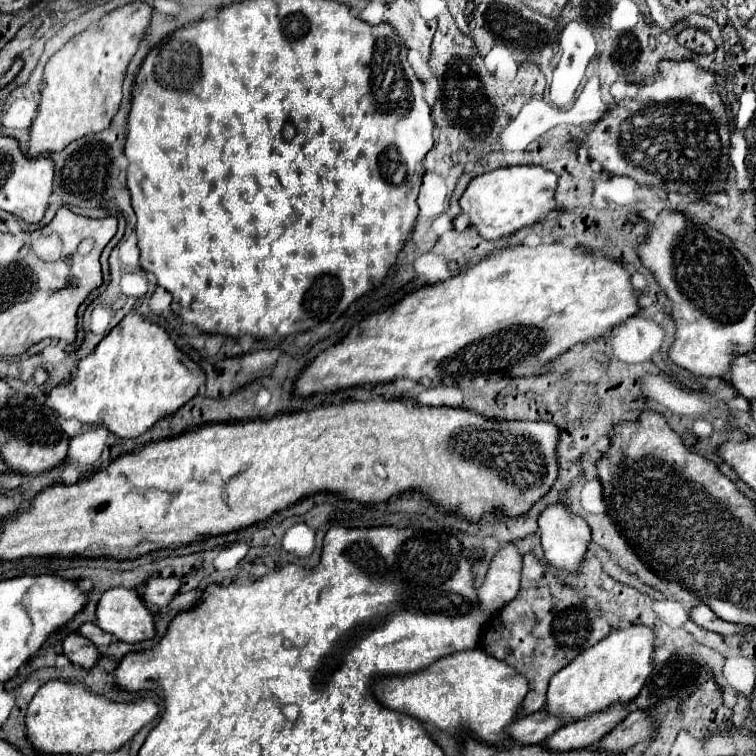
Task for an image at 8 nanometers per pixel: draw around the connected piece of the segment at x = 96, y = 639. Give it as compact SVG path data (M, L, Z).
M85 622L85 624L81 624L79 626L79 634L81 636L85 636L85 638L89 638L95 646L107 646L107 644L111 644L115 638L111 636L111 634L107 634L107 632L103 632L95 622Z

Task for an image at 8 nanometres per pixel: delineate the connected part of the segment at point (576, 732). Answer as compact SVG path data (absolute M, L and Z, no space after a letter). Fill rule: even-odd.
M615 702L603 712L595 712L587 718L575 720L559 728L549 740L545 740L545 748L587 748L597 744L601 736L609 734L617 724L621 724L629 714L629 706L623 702Z

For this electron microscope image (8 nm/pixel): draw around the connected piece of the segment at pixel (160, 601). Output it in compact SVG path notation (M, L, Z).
M149 576L147 582L143 584L141 600L153 614L157 614L161 608L165 608L173 600L179 586L181 586L181 582L175 576L169 576L169 578Z

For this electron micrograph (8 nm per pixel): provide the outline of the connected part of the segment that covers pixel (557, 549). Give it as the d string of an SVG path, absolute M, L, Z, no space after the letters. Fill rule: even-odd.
M555 502L539 514L537 524L545 558L559 570L575 570L591 540L585 520L571 514L565 504Z

